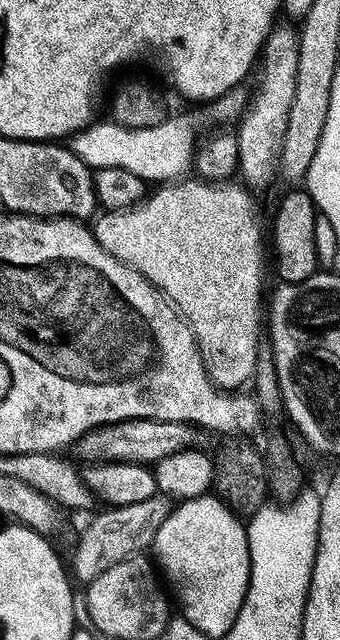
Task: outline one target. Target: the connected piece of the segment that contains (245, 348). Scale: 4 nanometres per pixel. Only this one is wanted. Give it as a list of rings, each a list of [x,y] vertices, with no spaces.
[[[190,180],[159,184],[155,193],[153,190],[137,205],[103,212],[103,217],[93,222],[94,238],[108,255],[143,273],[173,301],[198,338],[198,350],[211,381],[219,390],[238,391],[253,378],[260,360],[258,315],[261,309],[263,312],[264,297],[262,301],[262,229],[258,226],[258,209],[245,184]]]

